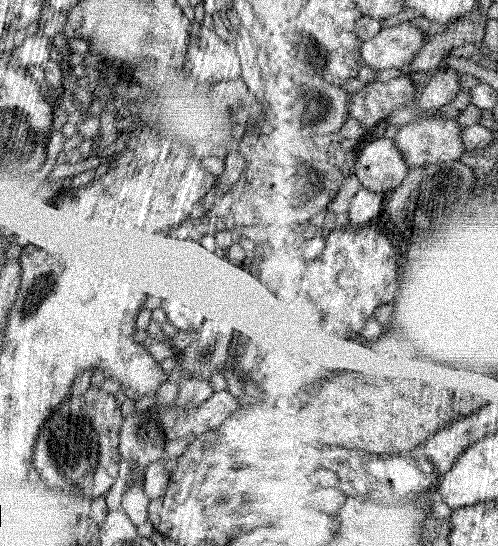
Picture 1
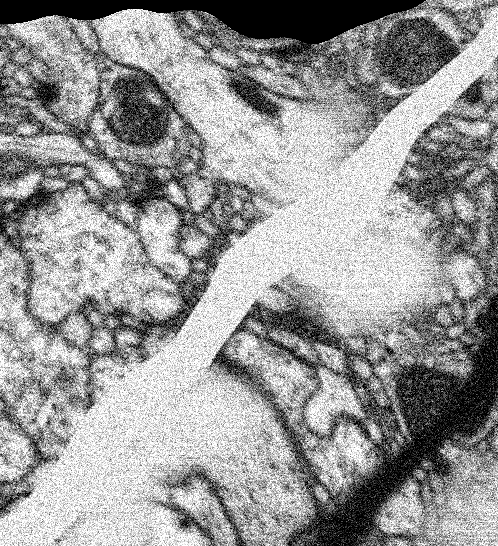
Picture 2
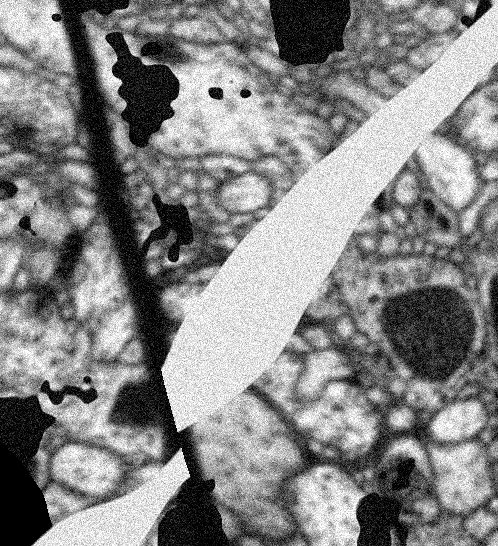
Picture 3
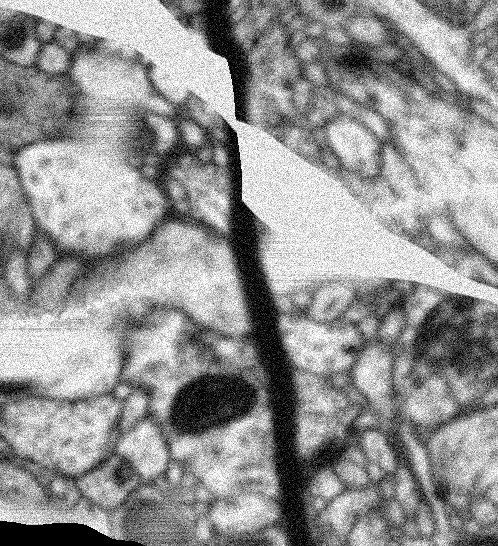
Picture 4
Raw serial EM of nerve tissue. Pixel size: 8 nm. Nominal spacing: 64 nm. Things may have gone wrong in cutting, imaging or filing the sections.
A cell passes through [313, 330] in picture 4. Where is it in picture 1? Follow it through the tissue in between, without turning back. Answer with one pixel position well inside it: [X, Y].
[207, 416]

